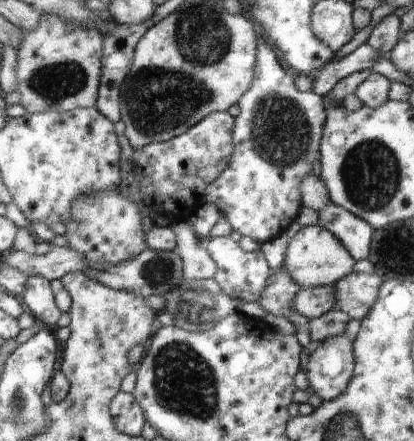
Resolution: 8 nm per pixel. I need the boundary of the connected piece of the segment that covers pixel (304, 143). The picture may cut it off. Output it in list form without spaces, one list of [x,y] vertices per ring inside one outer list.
[[[257,32],[257,65],[251,87],[238,101],[240,115],[235,118],[233,151],[228,168],[202,194],[204,202],[218,205],[233,231],[256,243],[266,244],[285,233],[303,207],[299,188],[303,178],[312,173],[314,161],[321,160],[319,146],[327,113],[322,97],[312,91],[300,92],[296,89],[295,81],[278,63],[270,43],[261,32]]]

